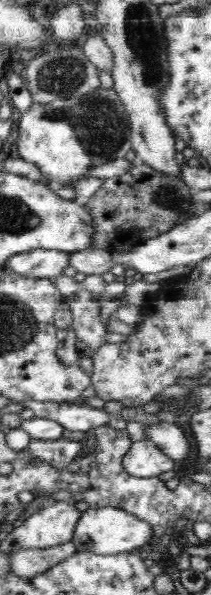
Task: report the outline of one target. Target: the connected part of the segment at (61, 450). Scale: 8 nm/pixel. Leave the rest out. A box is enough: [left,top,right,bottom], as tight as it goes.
[26,438,83,470]

